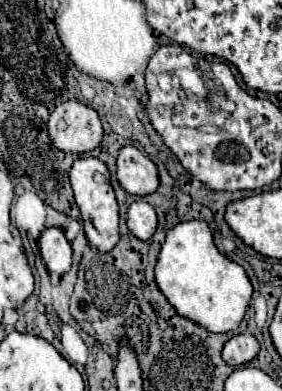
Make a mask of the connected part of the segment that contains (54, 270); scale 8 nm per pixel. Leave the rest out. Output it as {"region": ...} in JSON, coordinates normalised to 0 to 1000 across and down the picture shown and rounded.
{"region":[[[160,583],[138,614],[138,639],[181,701],[230,701],[252,685],[252,624],[230,609],[223,583]]]}

